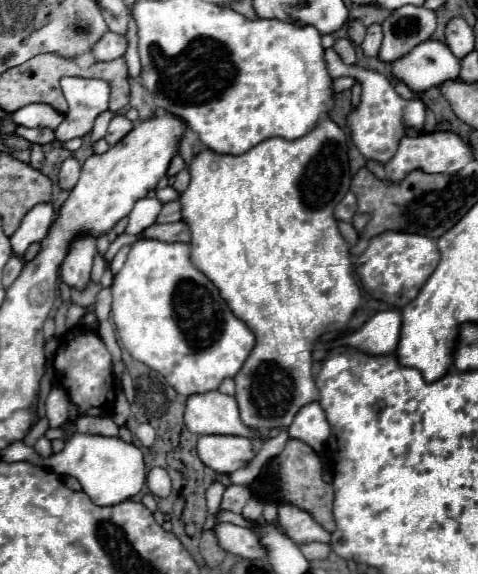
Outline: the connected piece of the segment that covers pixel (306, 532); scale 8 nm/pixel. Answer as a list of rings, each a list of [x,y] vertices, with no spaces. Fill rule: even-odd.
[[[293,504],[279,506],[279,524],[285,528],[293,542],[329,542],[329,532],[323,530],[305,510],[293,508]]]

